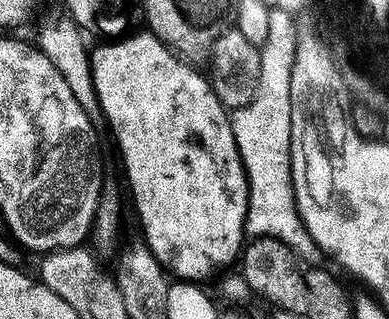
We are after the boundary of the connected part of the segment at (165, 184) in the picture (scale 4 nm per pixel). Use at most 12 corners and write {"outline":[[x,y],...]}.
{"outline":[[151,32],[91,49],[154,258],[237,263],[248,176],[209,77]]}

